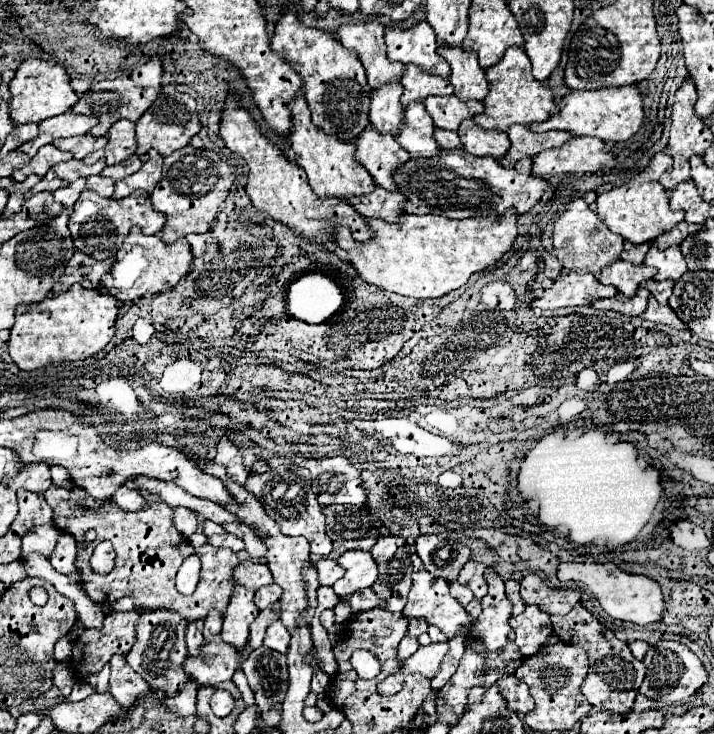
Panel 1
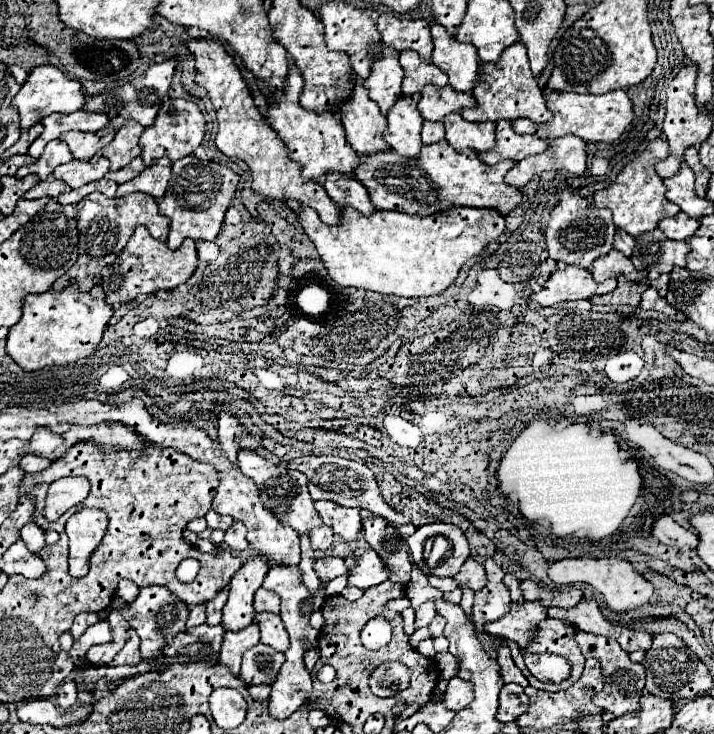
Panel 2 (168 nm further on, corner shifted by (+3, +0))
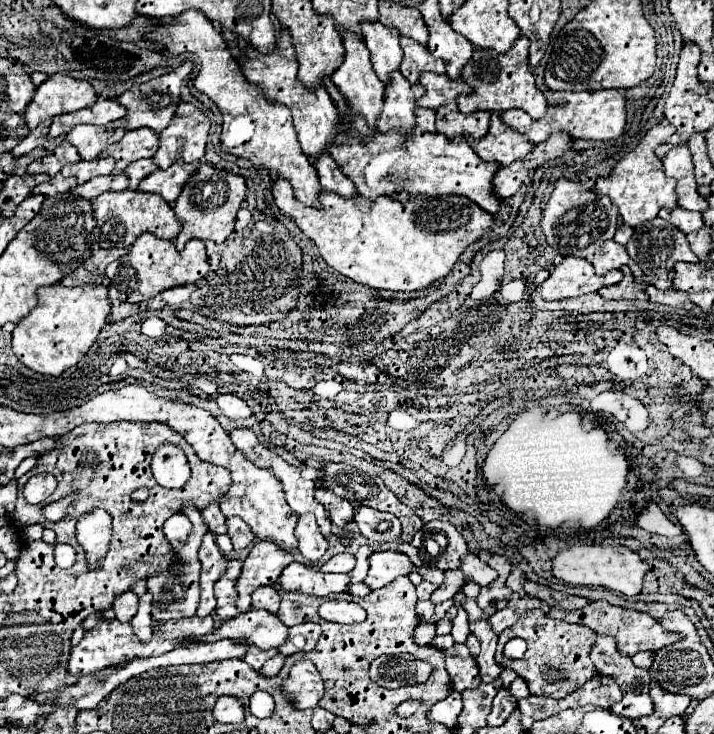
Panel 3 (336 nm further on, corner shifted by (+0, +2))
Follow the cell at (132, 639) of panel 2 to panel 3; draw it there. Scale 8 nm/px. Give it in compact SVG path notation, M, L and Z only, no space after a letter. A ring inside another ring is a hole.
M146 593L140 597L140 605L138 605L138 613L132 617L130 625L134 629L134 635L140 641L148 641L152 635L152 617L150 617L150 609L152 609L152 595Z

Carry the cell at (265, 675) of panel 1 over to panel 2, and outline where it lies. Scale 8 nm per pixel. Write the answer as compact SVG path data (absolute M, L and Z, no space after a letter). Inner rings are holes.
M259 643L245 651L243 663L241 663L241 677L249 685L257 683L269 683L271 677L275 677L285 661L285 655Z

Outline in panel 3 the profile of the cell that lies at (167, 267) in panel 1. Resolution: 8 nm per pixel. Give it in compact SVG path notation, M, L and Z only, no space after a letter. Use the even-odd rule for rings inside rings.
M142 233L134 241L130 253L124 259L120 259L120 263L116 265L112 263L108 267L108 279L110 279L108 295L110 295L110 301L140 303L164 289L196 283L206 273L208 273L208 257L206 257L204 241L192 239L186 243L184 251L178 253L172 241L162 241L152 233Z

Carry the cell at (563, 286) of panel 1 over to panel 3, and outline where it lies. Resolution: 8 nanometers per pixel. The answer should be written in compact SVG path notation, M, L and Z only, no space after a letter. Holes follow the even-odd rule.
M564 257L564 261L552 269L550 277L544 283L540 283L536 291L544 301L560 301L568 297L594 293L602 287L616 285L620 281L622 271L618 269L598 277L590 261L580 257Z

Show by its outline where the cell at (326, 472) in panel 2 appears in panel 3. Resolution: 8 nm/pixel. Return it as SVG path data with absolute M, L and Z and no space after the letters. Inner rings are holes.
M326 463L324 469L322 469L322 477L318 479L318 487L330 489L338 497L342 497L342 499L346 499L346 501L350 501L354 505L368 505L368 507L374 507L378 511L388 511L388 513L396 515L400 519L400 523L402 523L402 535L400 535L400 539L406 541L406 543L410 543L412 537L414 537L414 533L422 529L420 517L410 507L406 507L404 503L400 503L398 497L384 485L384 481L380 477L360 473L358 469L354 469L354 467L346 465L346 463Z

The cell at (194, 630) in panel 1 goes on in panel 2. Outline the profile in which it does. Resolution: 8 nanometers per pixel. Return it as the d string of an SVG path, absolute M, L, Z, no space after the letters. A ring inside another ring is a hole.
M195 605L189 613L189 621L187 621L187 627L197 627L205 623L205 605Z

